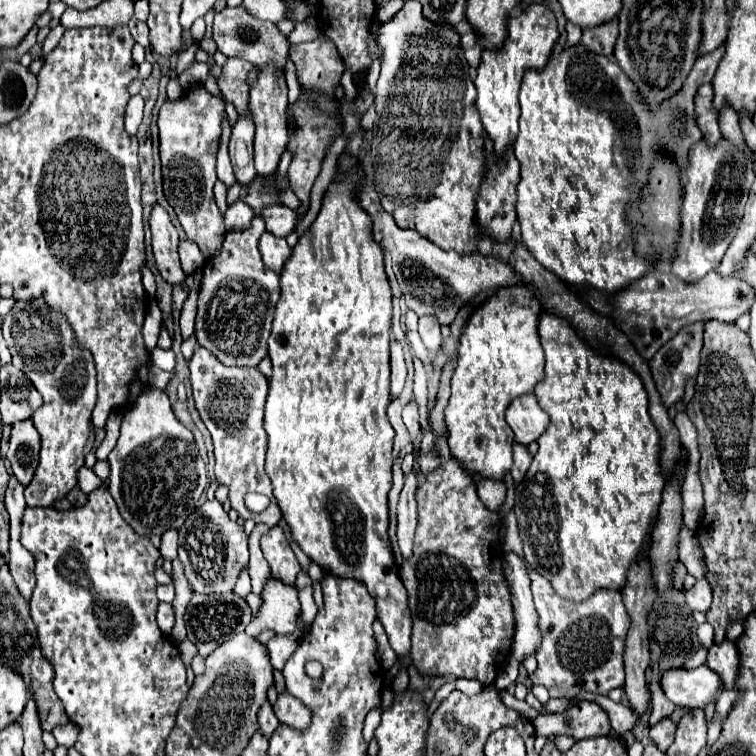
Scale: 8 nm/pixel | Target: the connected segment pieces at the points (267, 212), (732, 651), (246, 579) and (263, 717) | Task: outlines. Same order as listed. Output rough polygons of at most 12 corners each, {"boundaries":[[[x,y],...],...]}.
{"boundaries":[[[284,205],[262,211],[266,231],[288,237],[298,223],[298,213]],[[726,639],[708,649],[708,667],[732,689],[740,673],[740,651]],[[248,568],[241,571],[234,593],[246,599],[251,592]],[[264,703],[258,713],[260,731],[266,739],[278,729],[270,703]]]}

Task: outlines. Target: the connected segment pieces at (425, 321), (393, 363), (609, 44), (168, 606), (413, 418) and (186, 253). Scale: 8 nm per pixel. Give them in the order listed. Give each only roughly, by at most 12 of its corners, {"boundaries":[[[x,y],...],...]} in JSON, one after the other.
{"boundaries":[[[420,317],[418,333],[428,349],[440,347],[436,317]],[[390,341],[390,369],[392,369],[392,397],[398,397],[406,365],[402,345]],[[618,21],[584,29],[582,45],[602,57],[614,57]],[[172,603],[158,605],[158,627],[170,635],[174,627]],[[408,403],[402,411],[410,439],[420,435],[418,405]],[[180,241],[180,263],[186,273],[204,265],[196,243]]]}

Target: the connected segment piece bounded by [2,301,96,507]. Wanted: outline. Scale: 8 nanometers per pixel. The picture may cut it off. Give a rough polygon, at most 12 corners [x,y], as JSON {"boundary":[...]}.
{"boundary":[[16,303],[2,323],[12,363],[44,405],[28,507],[78,485],[94,447],[96,369],[68,321]]}

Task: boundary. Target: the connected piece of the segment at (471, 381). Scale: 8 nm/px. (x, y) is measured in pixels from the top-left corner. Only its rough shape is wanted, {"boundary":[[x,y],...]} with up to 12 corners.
{"boundary":[[502,287],[462,331],[450,453],[504,481],[504,413],[544,377],[540,303]]}

